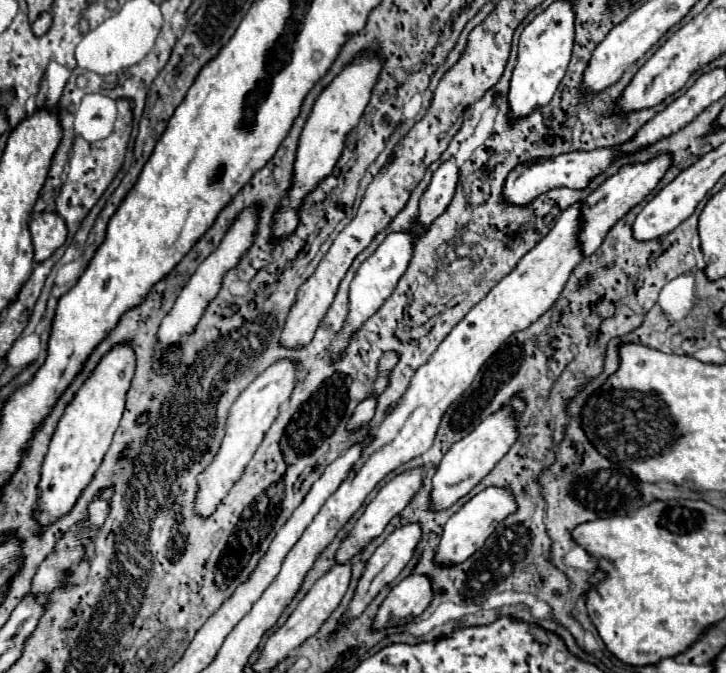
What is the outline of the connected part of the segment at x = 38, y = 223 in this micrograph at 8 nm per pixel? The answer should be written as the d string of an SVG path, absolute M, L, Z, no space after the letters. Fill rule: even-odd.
M37 213L31 219L31 237L35 245L35 261L49 259L67 239L67 227L57 213Z

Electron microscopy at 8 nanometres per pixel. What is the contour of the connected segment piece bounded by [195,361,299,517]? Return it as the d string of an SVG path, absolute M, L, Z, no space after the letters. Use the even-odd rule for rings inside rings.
M277 361L275 365L267 367L233 403L233 407L229 409L229 417L225 423L225 437L221 441L221 447L217 451L217 455L213 457L213 461L197 475L197 483L199 483L199 491L195 493L195 513L201 517L209 517L215 513L215 509L219 507L219 503L225 499L225 495L229 493L229 489L239 481L239 477L243 475L247 463L251 461L253 453L257 451L257 447L263 441L263 435L267 433L267 429L271 427L271 423L275 421L279 407L289 401L291 391L297 383L297 369L293 361Z

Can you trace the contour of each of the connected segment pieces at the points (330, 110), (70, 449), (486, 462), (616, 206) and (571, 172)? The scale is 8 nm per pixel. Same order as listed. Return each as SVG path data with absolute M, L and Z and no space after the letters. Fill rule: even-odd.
M373 53L359 55L355 61L351 61L333 81L331 85L317 97L313 111L307 119L307 125L299 139L297 159L295 159L295 181L289 191L291 205L287 209L279 209L273 219L273 235L283 237L295 231L295 225L299 223L299 205L315 185L331 173L337 159L343 151L345 135L359 123L359 117L363 115L363 109L367 107L367 101L371 97L371 89L375 85L375 77L379 77L379 57Z
M117 345L99 361L97 369L91 373L91 377L77 391L71 405L65 409L41 467L41 481L37 487L39 497L37 507L33 511L33 519L41 527L53 525L57 519L65 517L75 507L85 487L91 483L95 471L101 465L103 455L111 445L113 433L119 427L125 395L129 391L133 373L135 373L133 349L129 345Z
M513 397L507 409L503 413L493 413L483 423L479 423L467 437L457 441L441 459L435 475L433 475L433 489L429 495L429 509L431 511L443 511L451 507L457 499L467 495L495 465L497 461L509 451L509 447L515 443L515 421L511 417L511 411L523 411L523 401L519 397Z
M661 153L653 159L649 159L647 163L623 165L615 175L605 179L605 183L601 183L587 197L587 233L583 233L583 241L587 241L587 253L583 253L583 255L591 255L601 245L603 237L615 225L615 221L619 221L625 213L629 213L629 209L633 209L637 203L641 203L657 187L657 183L663 179L663 175L671 167L671 163L673 163L673 157L669 153Z
M595 149L595 153L565 153L549 159L519 163L515 169L511 169L511 173L503 183L503 201L509 205L529 205L541 193L547 193L557 187L583 189L595 175L605 171L613 159L615 159L615 153L607 153L607 149Z

